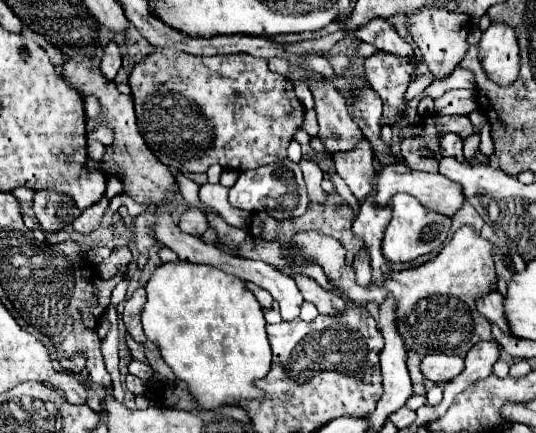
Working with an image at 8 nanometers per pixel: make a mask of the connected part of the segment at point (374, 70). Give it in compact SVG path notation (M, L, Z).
M384 51L366 59L368 85L384 101L382 125L392 125L394 117L404 115L406 109L404 91L412 81L410 77L412 73L414 73L414 59L396 57Z

